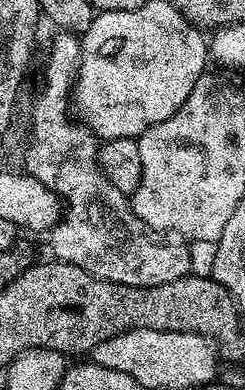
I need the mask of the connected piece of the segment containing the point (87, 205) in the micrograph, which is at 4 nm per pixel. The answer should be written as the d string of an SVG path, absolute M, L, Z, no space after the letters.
M61 32L58 38L49 46L49 55L45 58L45 71L41 74L41 87L37 90L37 95L33 98L33 103L29 106L29 147L25 150L25 167L24 173L33 175L58 195L63 203L63 213L60 222L52 228L48 235L49 246L53 249L52 257L58 262L66 262L67 264L75 264L79 268L83 268L87 272L91 272L91 276L102 278L103 280L111 280L119 284L127 284L128 286L154 286L155 284L167 284L171 280L179 280L186 277L190 273L189 268L189 242L182 238L180 234L171 234L151 228L147 224L143 224L143 220L139 220L139 216L135 216L130 199L119 190L112 180L106 176L98 162L99 139L92 130L85 127L80 121L71 117L71 95L73 93L73 84L77 81L77 69L81 66L81 40L76 33Z

